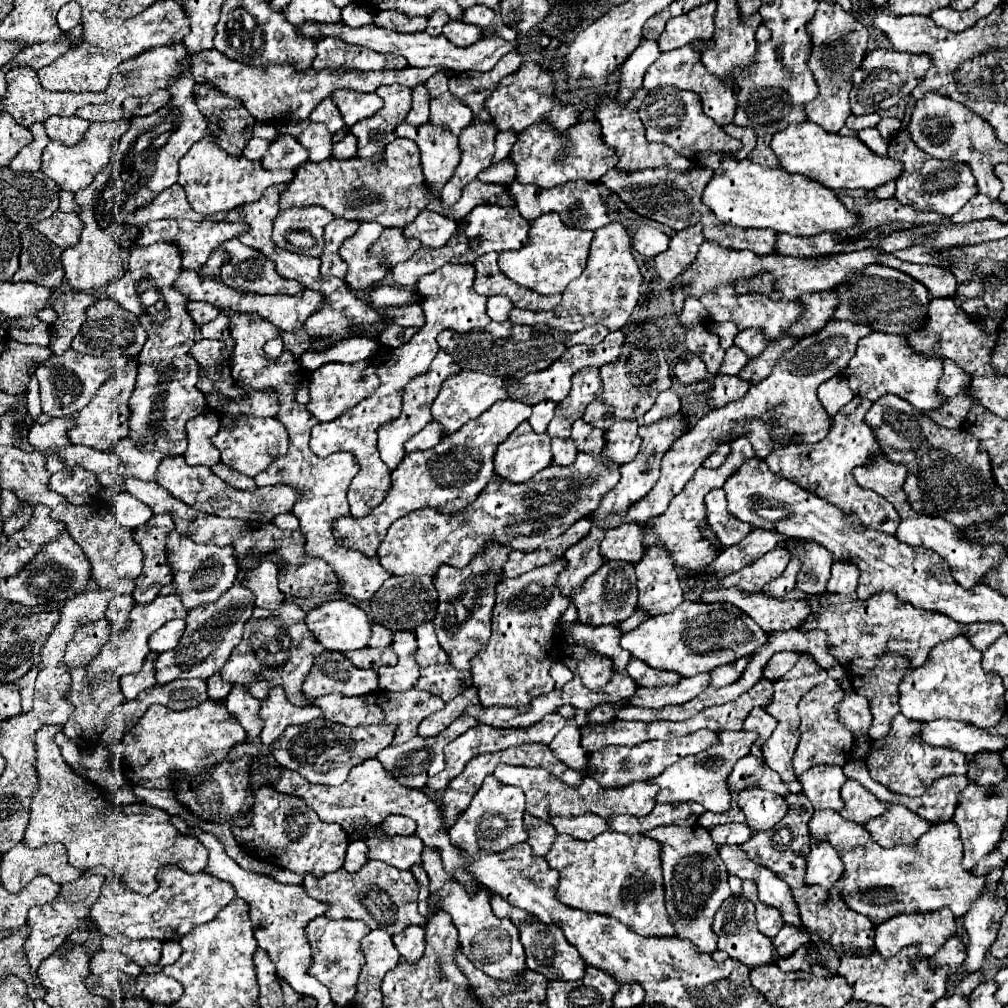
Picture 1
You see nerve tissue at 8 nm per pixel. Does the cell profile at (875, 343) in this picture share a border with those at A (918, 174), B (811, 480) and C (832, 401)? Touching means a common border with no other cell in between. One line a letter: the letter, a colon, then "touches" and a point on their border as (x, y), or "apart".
A: apart
B: touches (864, 397)
C: touches (848, 384)

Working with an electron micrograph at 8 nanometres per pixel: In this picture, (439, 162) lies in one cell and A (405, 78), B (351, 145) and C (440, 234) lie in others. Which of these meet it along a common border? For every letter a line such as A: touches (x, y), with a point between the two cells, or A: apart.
A: apart
B: apart
C: apart

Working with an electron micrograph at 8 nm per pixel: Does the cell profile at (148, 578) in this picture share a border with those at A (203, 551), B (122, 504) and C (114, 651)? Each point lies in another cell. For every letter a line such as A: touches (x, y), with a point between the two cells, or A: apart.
A: touches (167, 557)
B: touches (145, 523)
C: touches (146, 603)

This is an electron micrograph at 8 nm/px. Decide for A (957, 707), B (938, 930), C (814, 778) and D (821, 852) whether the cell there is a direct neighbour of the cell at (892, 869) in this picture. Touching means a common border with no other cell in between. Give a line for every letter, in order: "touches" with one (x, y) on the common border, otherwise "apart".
A: apart
B: touches (917, 913)
C: touches (828, 809)
D: touches (835, 851)

